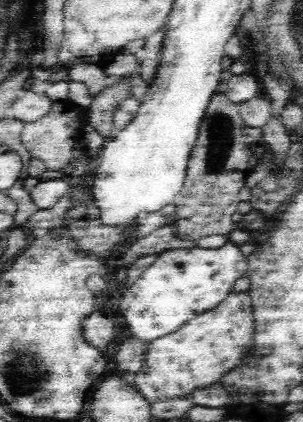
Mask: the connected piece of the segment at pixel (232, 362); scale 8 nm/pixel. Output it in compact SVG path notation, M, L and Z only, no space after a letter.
M231 293L225 297L223 303L213 307L211 311L205 311L203 315L191 319L187 325L183 325L179 331L169 333L157 341L151 341L145 345L145 359L139 375L135 377L137 391L141 397L145 397L147 405L153 405L157 401L165 399L189 399L193 391L201 391L201 387L213 387L213 383L219 381L223 373L233 369L245 351L245 347L251 345L251 333L253 333L253 303L249 299L249 293Z

